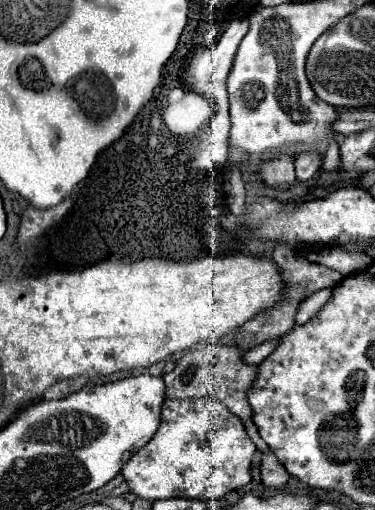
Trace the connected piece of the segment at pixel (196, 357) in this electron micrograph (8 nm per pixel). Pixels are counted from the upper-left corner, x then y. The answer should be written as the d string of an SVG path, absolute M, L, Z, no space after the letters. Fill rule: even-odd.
M210 344L206 348L198 348L192 352L186 352L176 368L168 374L164 374L166 382L166 396L168 398L216 398L222 402L232 414L236 414L242 422L252 420L252 408L248 404L246 392L252 388L256 380L258 366L244 362L244 350L236 346L226 346L226 344Z

